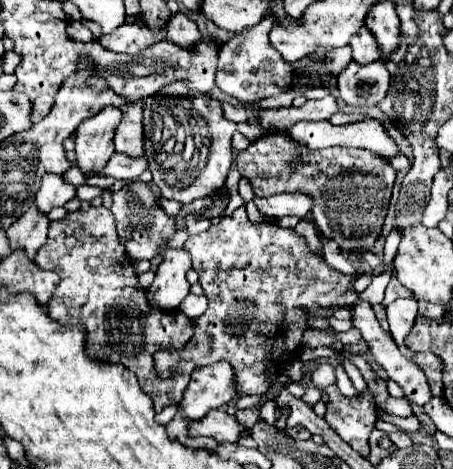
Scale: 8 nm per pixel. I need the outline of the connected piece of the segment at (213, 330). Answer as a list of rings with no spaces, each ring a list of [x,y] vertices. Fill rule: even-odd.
[[[239,207],[231,215],[221,215],[217,223],[213,223],[207,231],[193,235],[185,241],[185,249],[191,253],[193,259],[193,269],[199,273],[199,285],[203,287],[205,297],[209,299],[207,311],[197,317],[195,323],[195,335],[187,343],[187,347],[181,351],[181,357],[187,361],[193,361],[197,367],[203,365],[213,365],[215,361],[229,361],[235,369],[237,375],[237,391],[239,395],[261,395],[269,389],[269,381],[265,377],[265,369],[279,371],[277,359],[281,353],[297,353],[301,347],[301,335],[307,329],[307,315],[323,315],[323,317],[333,317],[337,309],[349,307],[351,311],[351,321],[353,327],[357,327],[367,341],[375,361],[385,369],[387,377],[391,377],[401,389],[403,395],[413,403],[413,405],[425,405],[433,395],[427,387],[427,379],[423,371],[413,365],[409,359],[401,355],[393,339],[381,329],[373,307],[359,297],[359,293],[353,289],[353,275],[335,271],[325,263],[325,259],[317,253],[313,253],[305,237],[299,235],[293,229],[281,227],[277,223],[253,223],[247,217],[247,209]]]

